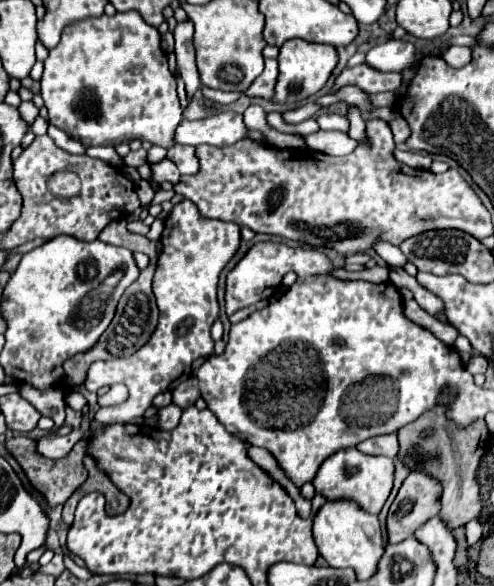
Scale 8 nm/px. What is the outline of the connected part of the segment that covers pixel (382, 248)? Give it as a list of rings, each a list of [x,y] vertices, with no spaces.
[[[378,242],[374,250],[378,252],[378,256],[380,256],[386,264],[390,264],[390,266],[394,266],[394,268],[398,268],[398,266],[404,266],[404,264],[406,264],[406,258],[402,256],[402,252],[400,252],[400,248],[398,248],[398,246],[394,248],[394,246],[390,246],[390,244]]]

